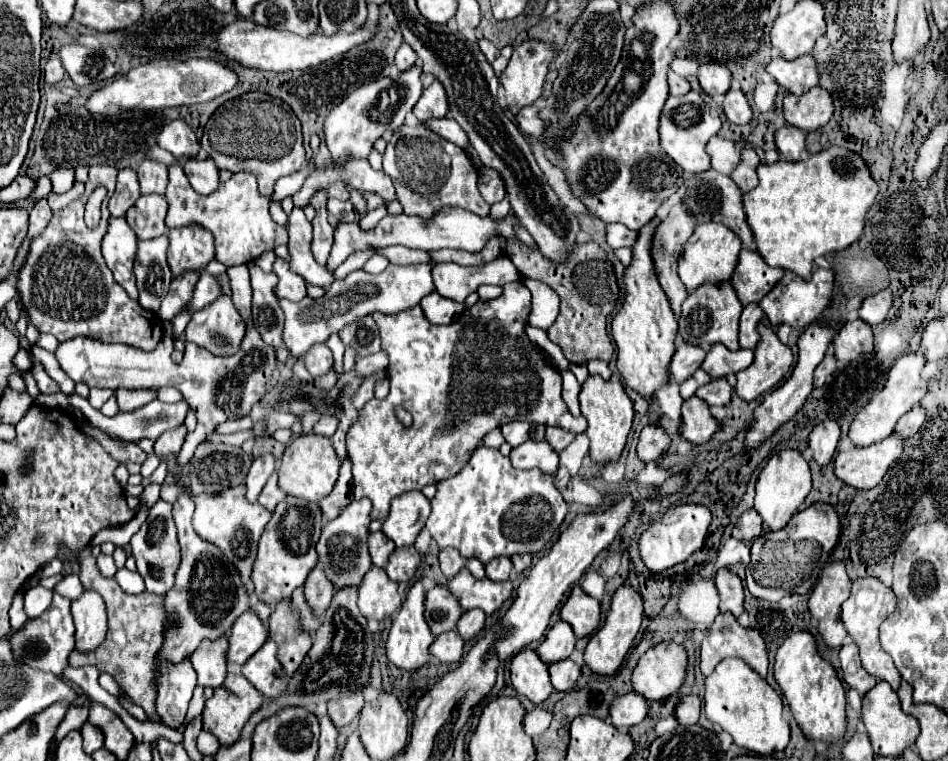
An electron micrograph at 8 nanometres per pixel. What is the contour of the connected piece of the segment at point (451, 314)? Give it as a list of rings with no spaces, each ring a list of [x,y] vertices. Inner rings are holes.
[[[433,291],[433,295],[425,295],[425,299],[421,299],[419,305],[425,317],[431,323],[439,323],[439,325],[453,323],[461,315],[461,311],[465,311],[465,303],[453,303],[451,299],[441,297],[437,291]]]

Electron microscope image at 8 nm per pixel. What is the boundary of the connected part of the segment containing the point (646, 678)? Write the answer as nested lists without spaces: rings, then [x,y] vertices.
[[[663,641],[639,657],[631,673],[633,691],[641,693],[647,701],[665,699],[681,689],[685,667],[685,649],[675,641]]]

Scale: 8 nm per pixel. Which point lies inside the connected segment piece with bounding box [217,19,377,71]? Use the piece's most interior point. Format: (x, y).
(252, 45)

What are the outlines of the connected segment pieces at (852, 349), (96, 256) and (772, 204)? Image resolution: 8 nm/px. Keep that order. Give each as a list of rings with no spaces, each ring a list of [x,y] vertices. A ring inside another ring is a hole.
[[[861,319],[853,323],[845,323],[839,329],[837,339],[833,339],[835,359],[839,361],[853,361],[863,353],[873,351],[873,331],[871,325],[863,323]]]
[[[91,167],[89,181],[85,183],[85,195],[67,205],[65,209],[53,213],[47,229],[33,239],[29,257],[19,271],[17,289],[27,307],[29,321],[43,333],[55,335],[59,341],[73,339],[77,335],[91,337],[103,343],[123,343],[143,351],[153,351],[163,337],[163,327],[153,311],[145,311],[137,301],[129,299],[125,291],[115,283],[109,267],[101,255],[101,239],[107,233],[107,199],[115,191],[117,169],[113,167]],[[95,187],[107,189],[107,199],[103,201],[101,225],[89,229],[83,221],[83,209],[87,197]]]
[[[831,147],[827,151],[811,155],[807,161],[789,163],[779,159],[777,163],[763,163],[757,167],[759,185],[753,191],[743,193],[745,221],[751,227],[753,239],[757,243],[757,253],[771,267],[789,269],[801,279],[811,279],[813,261],[819,255],[841,251],[851,245],[863,233],[865,213],[875,201],[879,185],[873,181],[863,159],[843,147]]]

